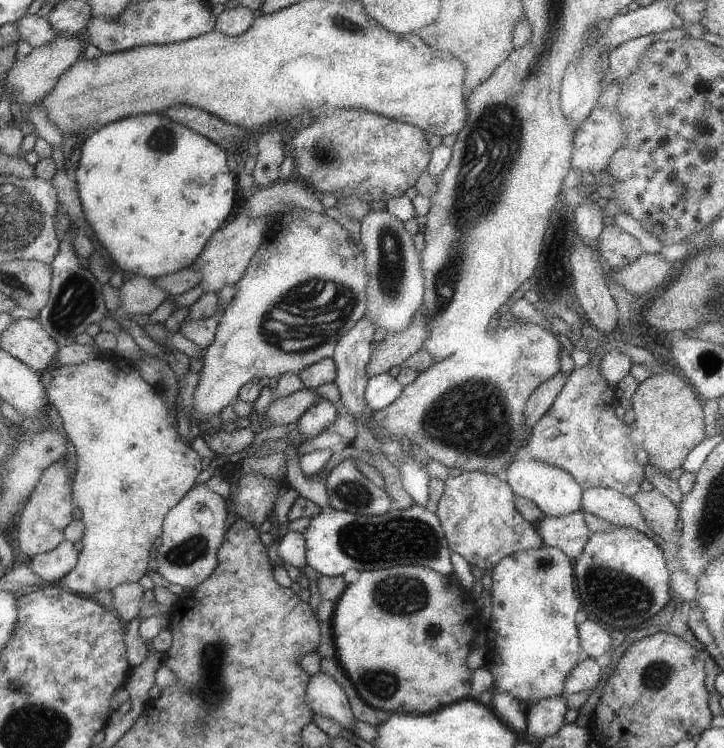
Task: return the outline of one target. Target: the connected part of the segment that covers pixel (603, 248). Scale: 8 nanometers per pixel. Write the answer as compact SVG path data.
M605 225L598 236L598 250L608 268L620 270L634 263L644 253L644 246L620 226Z

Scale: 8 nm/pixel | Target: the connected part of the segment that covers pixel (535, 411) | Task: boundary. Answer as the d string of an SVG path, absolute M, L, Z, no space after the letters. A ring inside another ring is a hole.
M554 374L552 378L546 380L542 383L536 391L530 395L529 402L526 403L526 410L524 411L524 422L526 422L526 430L532 428L532 424L542 418L550 407L552 403L556 400L558 394L562 390L564 384L568 380L568 374Z

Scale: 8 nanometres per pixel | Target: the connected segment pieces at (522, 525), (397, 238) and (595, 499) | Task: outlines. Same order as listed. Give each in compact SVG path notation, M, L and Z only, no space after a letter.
M466 471L455 478L448 477L445 480L444 491L438 500L437 508L433 511L445 530L450 550L458 552L472 568L478 566L478 568L490 572L506 556L521 550L530 550L530 548L536 550L544 544L540 533L537 531L537 526L527 521L517 508L517 496L514 494L513 488L508 482L500 480L493 474Z
M371 209L364 216L360 240L366 248L366 272L370 276L366 286L368 306L365 316L374 324L374 328L386 330L388 334L400 334L410 326L414 314L423 306L425 273L420 268L420 254L402 222L398 222L398 218L394 218L387 209Z
M592 487L584 490L581 510L604 519L614 526L632 527L642 534L656 536L648 528L645 517L642 516L641 506L637 501L614 488Z

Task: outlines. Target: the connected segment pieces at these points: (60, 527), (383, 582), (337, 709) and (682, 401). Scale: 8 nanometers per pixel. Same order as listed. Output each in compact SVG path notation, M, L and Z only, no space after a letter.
M66 460L54 462L50 467L42 472L41 480L38 480L37 488L30 494L26 506L22 510L20 520L18 520L18 548L29 557L36 556L54 550L60 543L65 541L65 528L72 523L72 488L68 486L71 480Z
M398 565L394 568L386 568L386 570L367 570L361 572L358 580L350 583L341 598L337 600L333 617L329 621L335 650L334 656L344 674L355 687L357 694L370 707L393 713L430 714L430 712L437 711L453 702L461 701L462 698L469 698L472 670L466 668L466 656L470 652L470 644L472 644L472 636L474 636L474 624L470 622L472 616L474 616L474 612L472 610L468 612L466 594L460 590L454 574L444 576L444 574L438 574L434 570L428 570L428 568L418 565Z
M324 672L312 674L306 698L308 698L310 706L314 708L314 714L326 716L326 718L338 722L348 732L354 732L357 719L354 718L344 689L332 676Z
M670 368L666 374L652 374L639 382L630 402L636 414L633 426L644 430L644 446L648 453L647 463L659 470L670 472L680 468L690 454L706 438L704 412L696 394L678 378L680 372Z

